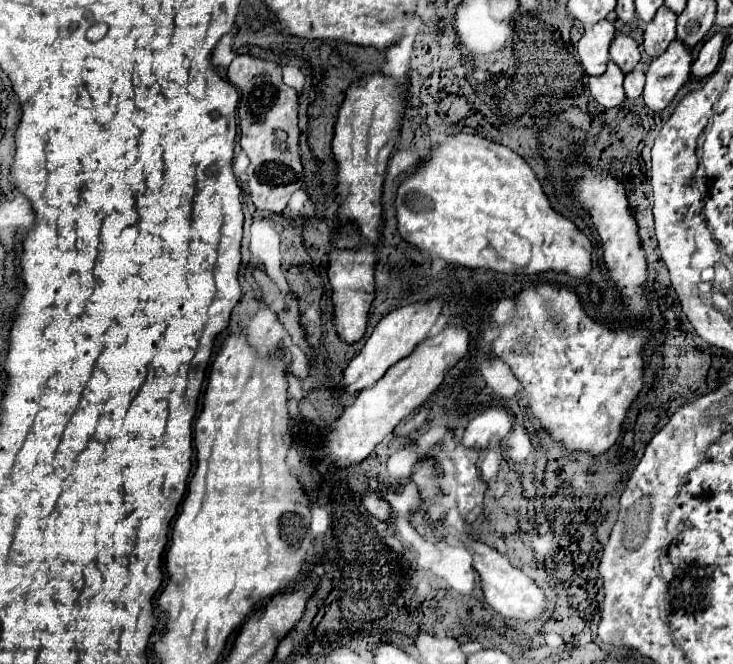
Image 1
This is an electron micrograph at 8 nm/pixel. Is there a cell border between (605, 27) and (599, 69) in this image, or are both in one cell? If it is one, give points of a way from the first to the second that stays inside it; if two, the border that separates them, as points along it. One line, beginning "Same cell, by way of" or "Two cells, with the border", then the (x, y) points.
Same cell, by way of (593, 68)

